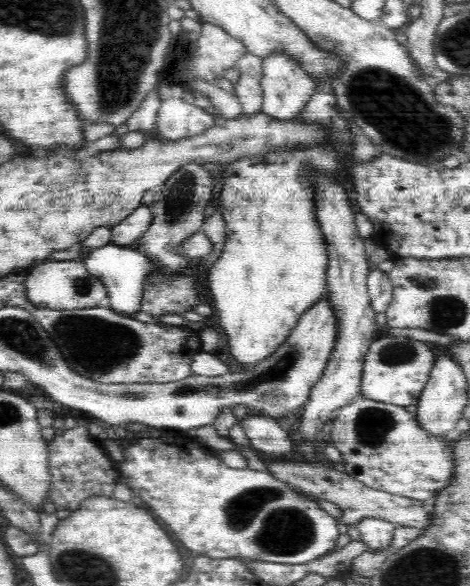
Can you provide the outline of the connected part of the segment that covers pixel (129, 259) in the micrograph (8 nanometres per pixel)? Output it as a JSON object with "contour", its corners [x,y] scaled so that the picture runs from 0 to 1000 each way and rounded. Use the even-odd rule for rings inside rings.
{"contour":[[[234,413],[213,423],[191,427],[174,444],[194,469],[200,469],[228,491],[228,520],[251,536],[277,539],[309,527],[309,485],[313,468],[326,451],[287,420],[245,418]]]}

